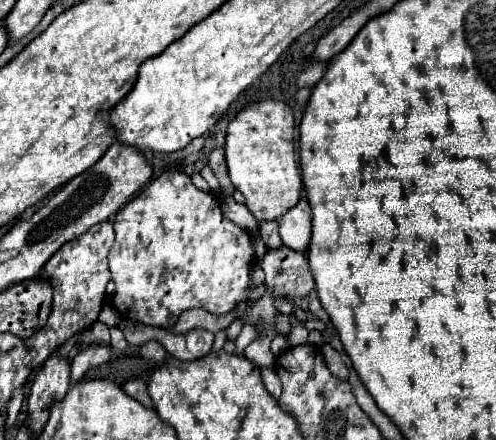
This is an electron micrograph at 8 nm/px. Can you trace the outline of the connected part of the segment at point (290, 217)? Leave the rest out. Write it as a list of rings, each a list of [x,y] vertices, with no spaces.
[[[302,196],[300,202],[278,220],[278,224],[280,224],[280,236],[284,240],[284,246],[296,252],[306,252],[312,232],[312,210],[308,198]]]

